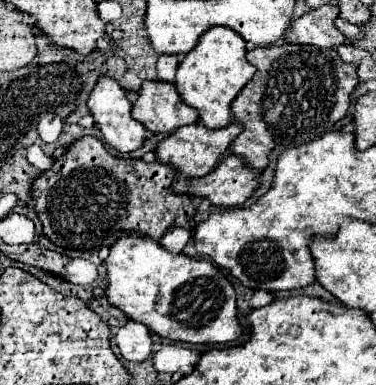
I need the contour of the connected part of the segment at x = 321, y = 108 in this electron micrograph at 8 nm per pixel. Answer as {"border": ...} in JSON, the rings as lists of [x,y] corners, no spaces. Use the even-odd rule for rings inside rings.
{"border":[[[293,43],[255,47],[247,51],[247,61],[257,67],[257,73],[231,105],[235,121],[245,127],[231,143],[231,153],[245,157],[257,171],[267,167],[269,153],[277,145],[297,147],[331,131],[347,115],[351,91],[359,83],[357,65],[341,61],[335,49]]]}

